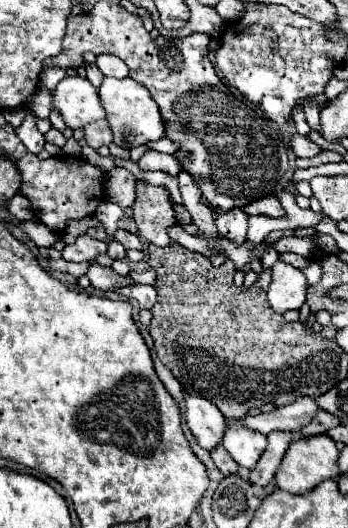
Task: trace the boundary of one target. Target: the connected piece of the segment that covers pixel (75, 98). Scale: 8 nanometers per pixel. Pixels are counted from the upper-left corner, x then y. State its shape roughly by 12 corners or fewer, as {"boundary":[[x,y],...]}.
{"boundary":[[66,76],[54,90],[54,108],[68,128],[106,116],[88,78]]}

